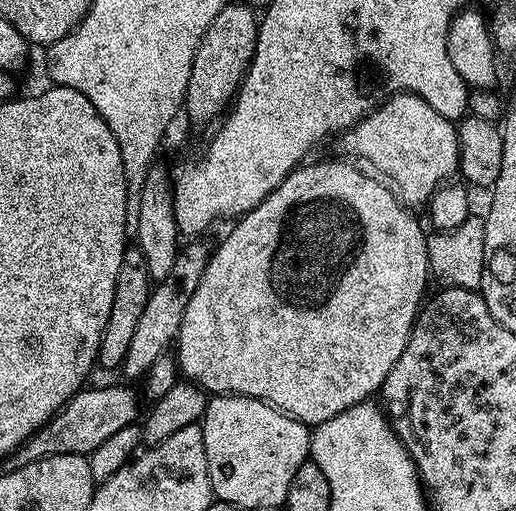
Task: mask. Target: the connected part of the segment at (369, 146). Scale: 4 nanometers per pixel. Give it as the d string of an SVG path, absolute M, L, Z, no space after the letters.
M389 95L356 124L356 151L373 172L381 171L376 173L395 188L409 208L416 209L419 203L427 204L433 193L457 174L460 146L456 129L457 124L432 109L423 95Z

